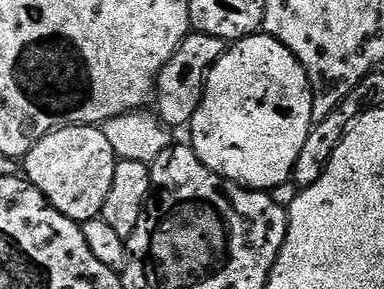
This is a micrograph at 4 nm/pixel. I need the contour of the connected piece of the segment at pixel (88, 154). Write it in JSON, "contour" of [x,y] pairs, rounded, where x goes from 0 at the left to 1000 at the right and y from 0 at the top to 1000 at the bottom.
{"contour":[[[182,426],[167,433],[167,446],[143,439],[133,457],[115,460],[112,478],[57,547],[55,585],[68,623],[91,640],[107,675],[117,675],[133,720],[214,772],[266,740],[284,647],[294,647],[305,547],[266,443]]]}

